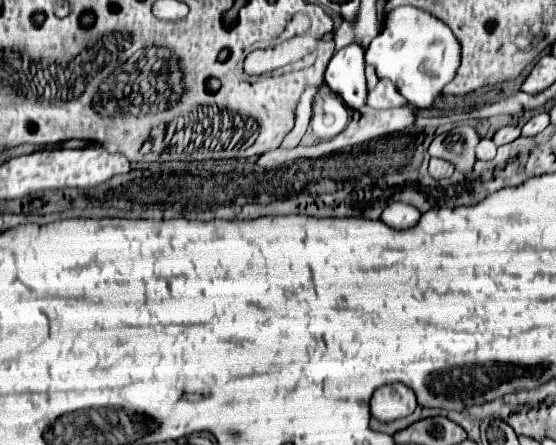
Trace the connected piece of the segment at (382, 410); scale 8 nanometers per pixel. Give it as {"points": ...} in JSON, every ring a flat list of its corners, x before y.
{"points":[[403,384,381,386,371,396,371,416,379,422,393,422,405,418,413,414,415,408,417,400,413,396,413,390,409,390]]}

